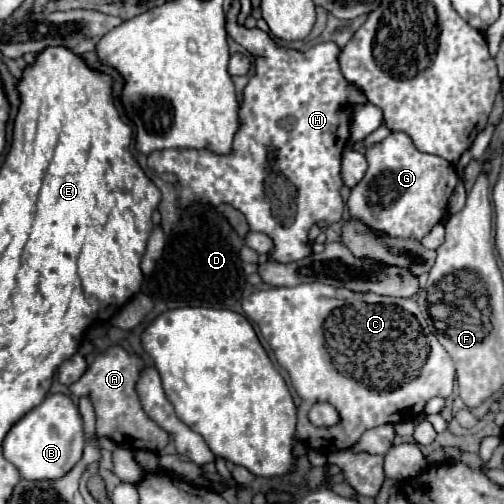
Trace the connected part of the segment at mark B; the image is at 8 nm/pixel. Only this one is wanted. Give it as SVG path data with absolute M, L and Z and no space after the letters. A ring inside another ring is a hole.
M48 394L44 402L26 412L4 438L4 456L26 480L54 480L66 474L80 458L84 448L82 416L70 396Z

